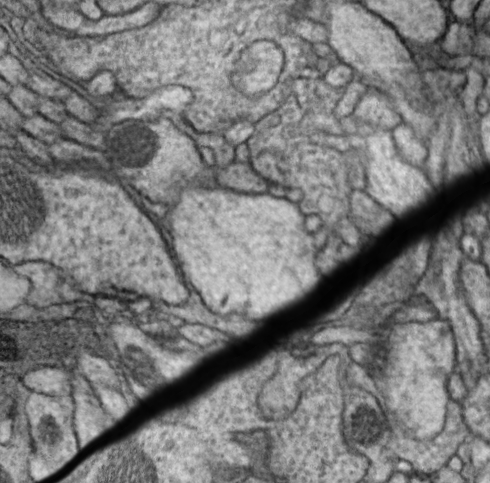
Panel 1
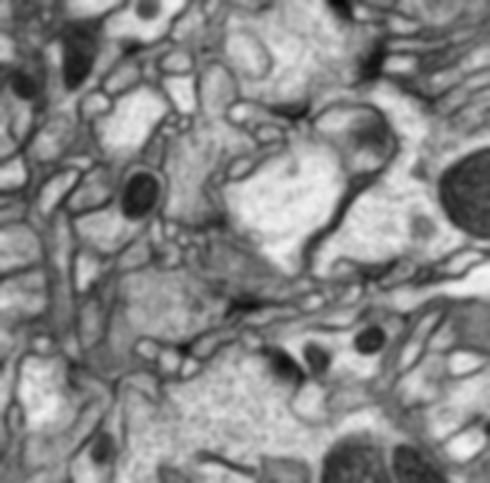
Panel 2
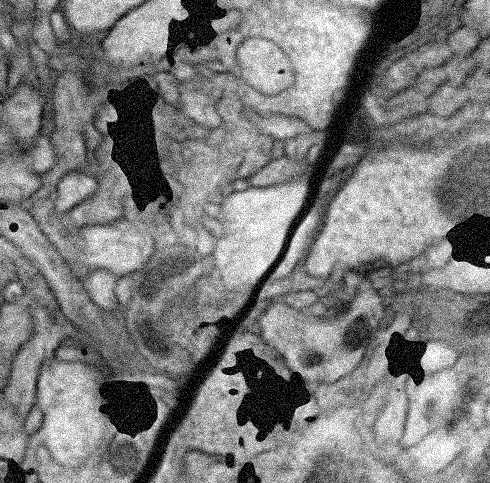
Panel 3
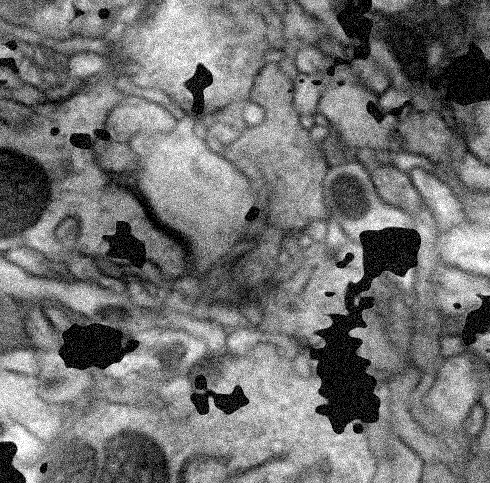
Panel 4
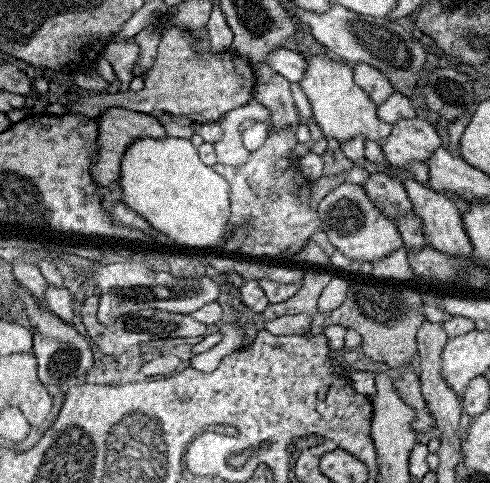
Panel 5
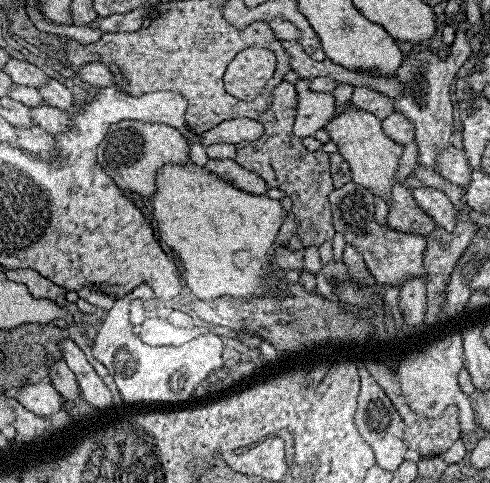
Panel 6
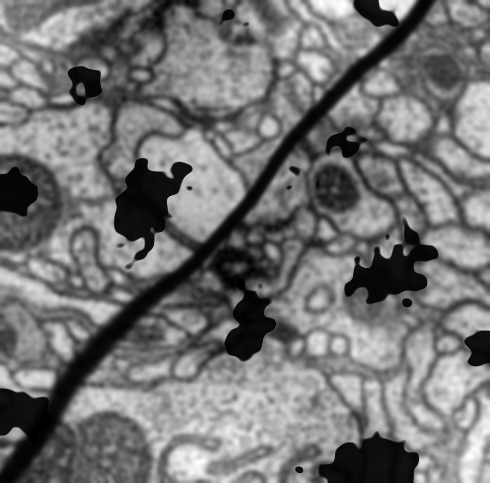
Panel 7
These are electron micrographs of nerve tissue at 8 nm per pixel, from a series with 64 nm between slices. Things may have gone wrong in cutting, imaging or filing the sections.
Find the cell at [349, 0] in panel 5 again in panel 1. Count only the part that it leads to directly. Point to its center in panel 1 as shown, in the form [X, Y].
[418, 18]

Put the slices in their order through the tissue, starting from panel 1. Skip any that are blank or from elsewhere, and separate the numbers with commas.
1, 3, 6, 2, 4, 7, 5

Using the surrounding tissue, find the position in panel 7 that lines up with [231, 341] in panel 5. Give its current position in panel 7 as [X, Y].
[213, 347]

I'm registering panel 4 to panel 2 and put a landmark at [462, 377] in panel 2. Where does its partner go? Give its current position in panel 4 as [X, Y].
[27, 377]

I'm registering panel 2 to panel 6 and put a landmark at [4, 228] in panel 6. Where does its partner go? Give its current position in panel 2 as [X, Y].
[489, 211]

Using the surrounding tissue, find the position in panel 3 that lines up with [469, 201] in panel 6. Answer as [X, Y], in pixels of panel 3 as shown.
[36, 186]

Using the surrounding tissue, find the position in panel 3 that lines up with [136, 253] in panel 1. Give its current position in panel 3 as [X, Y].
[353, 230]

